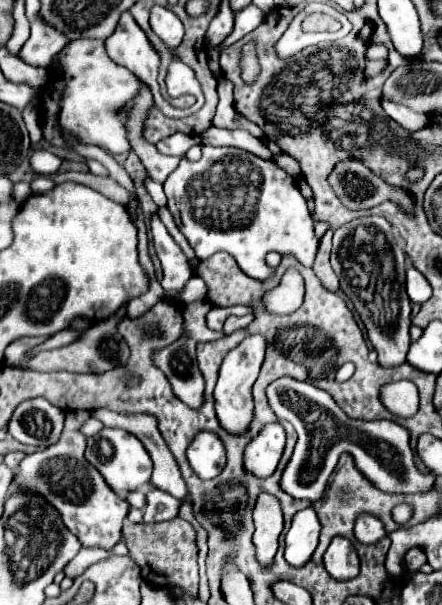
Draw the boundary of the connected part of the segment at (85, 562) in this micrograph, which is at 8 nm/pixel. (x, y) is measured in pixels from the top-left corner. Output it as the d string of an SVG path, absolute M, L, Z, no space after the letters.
M82 548L80 554L64 568L64 572L70 578L78 578L88 566L92 566L92 564L96 564L96 562L108 558L108 556L110 556L110 552L104 552L104 550L86 550L86 548Z

